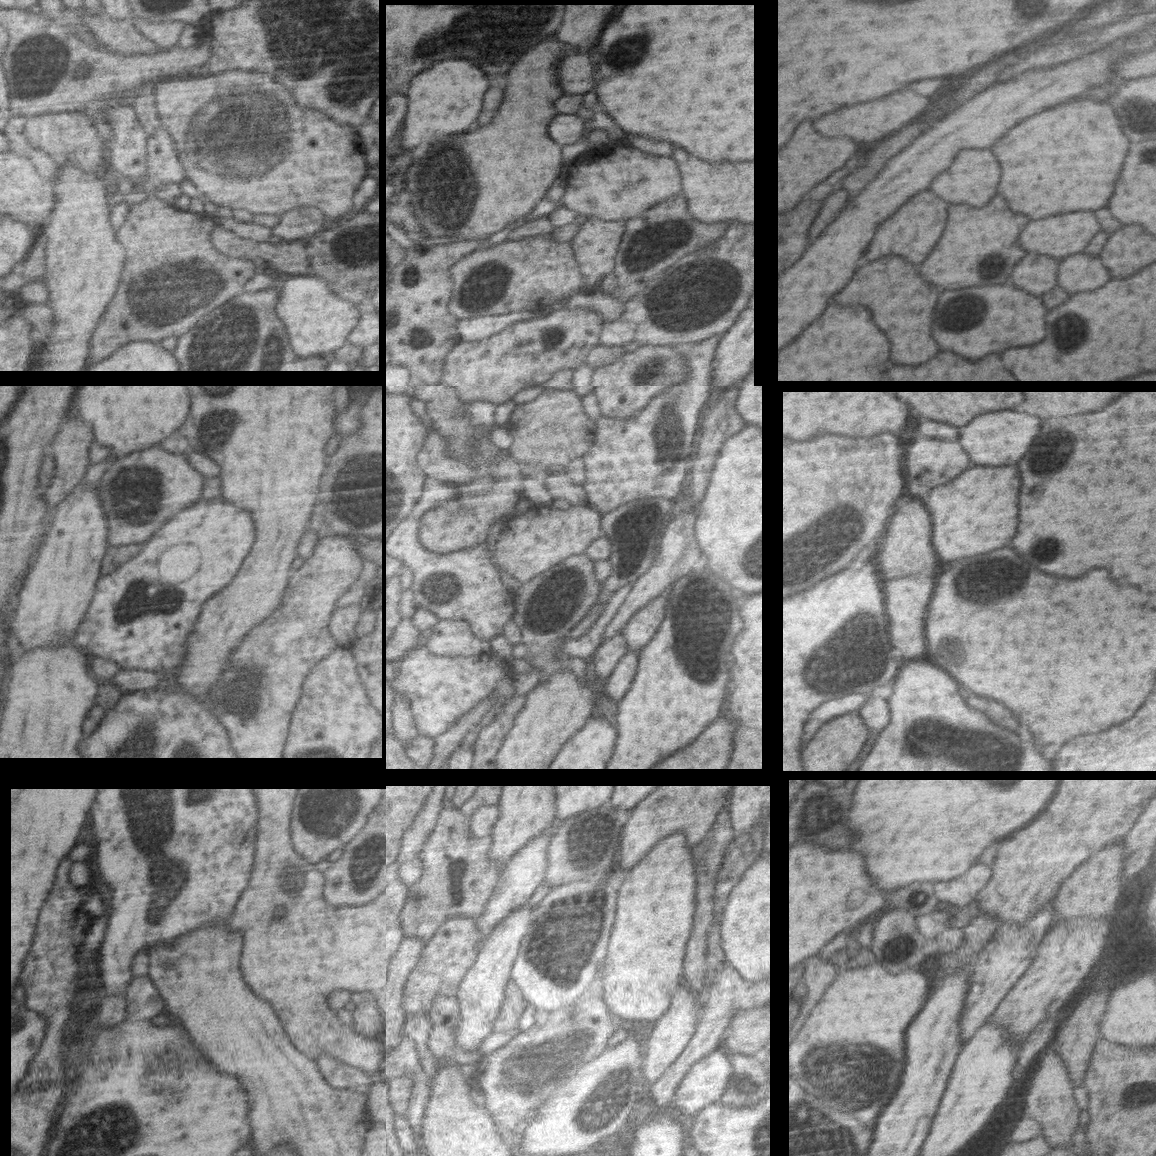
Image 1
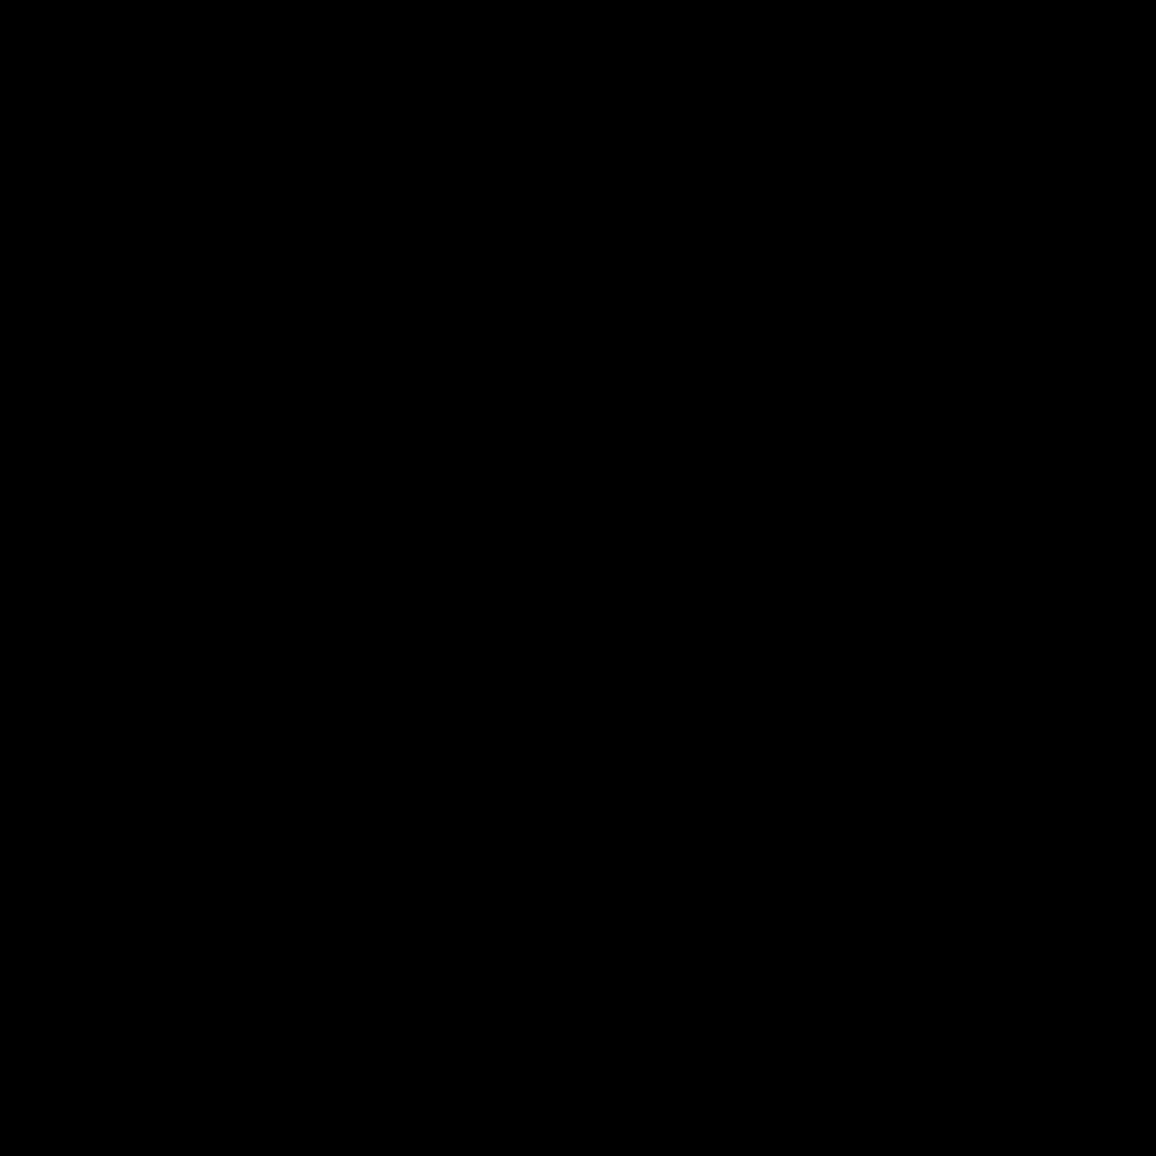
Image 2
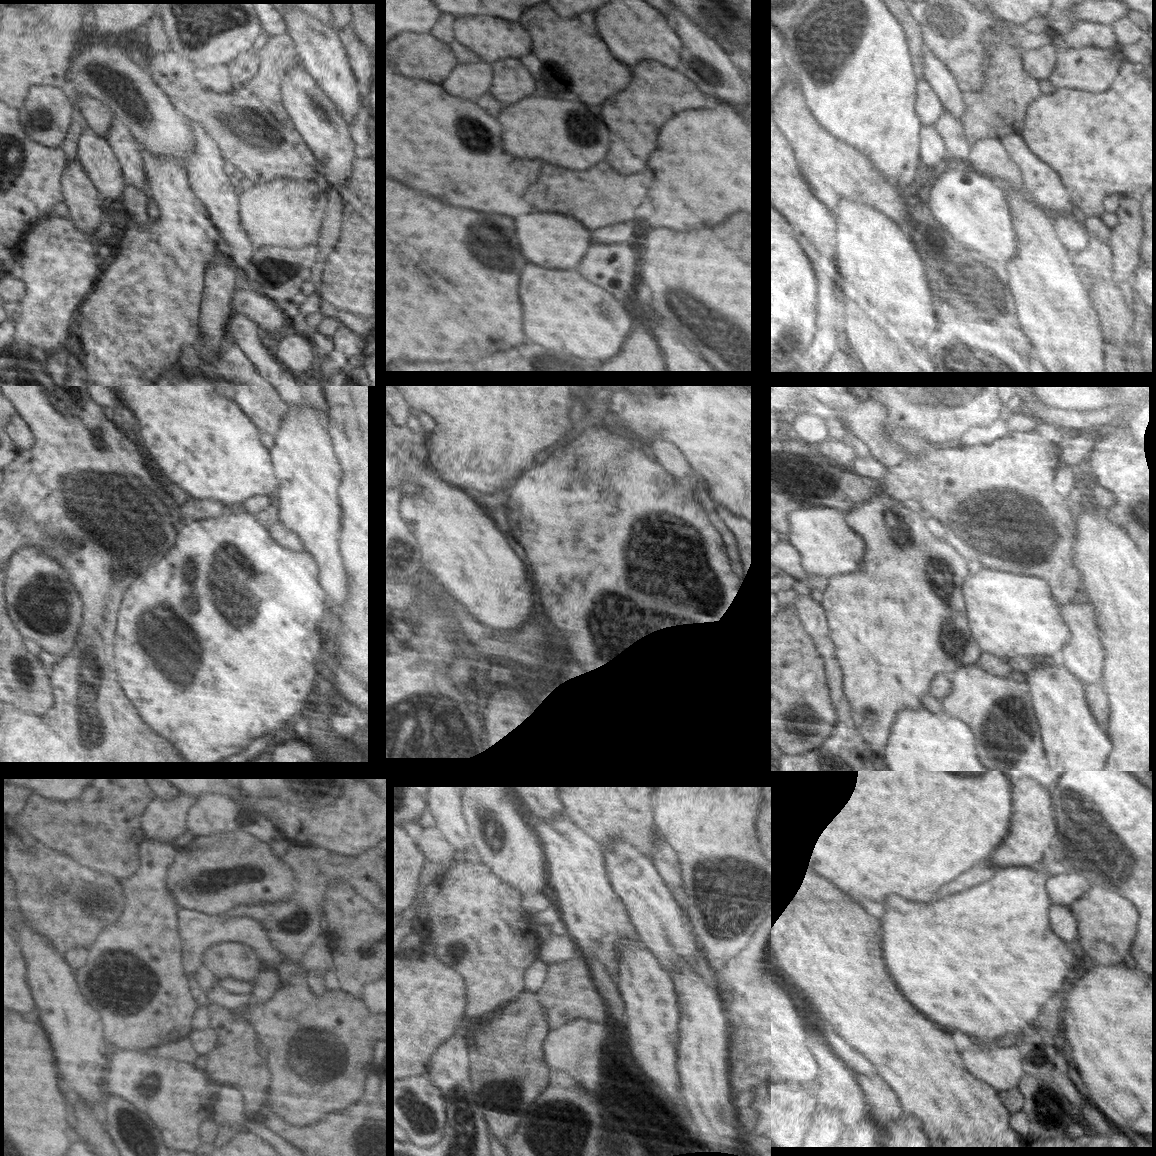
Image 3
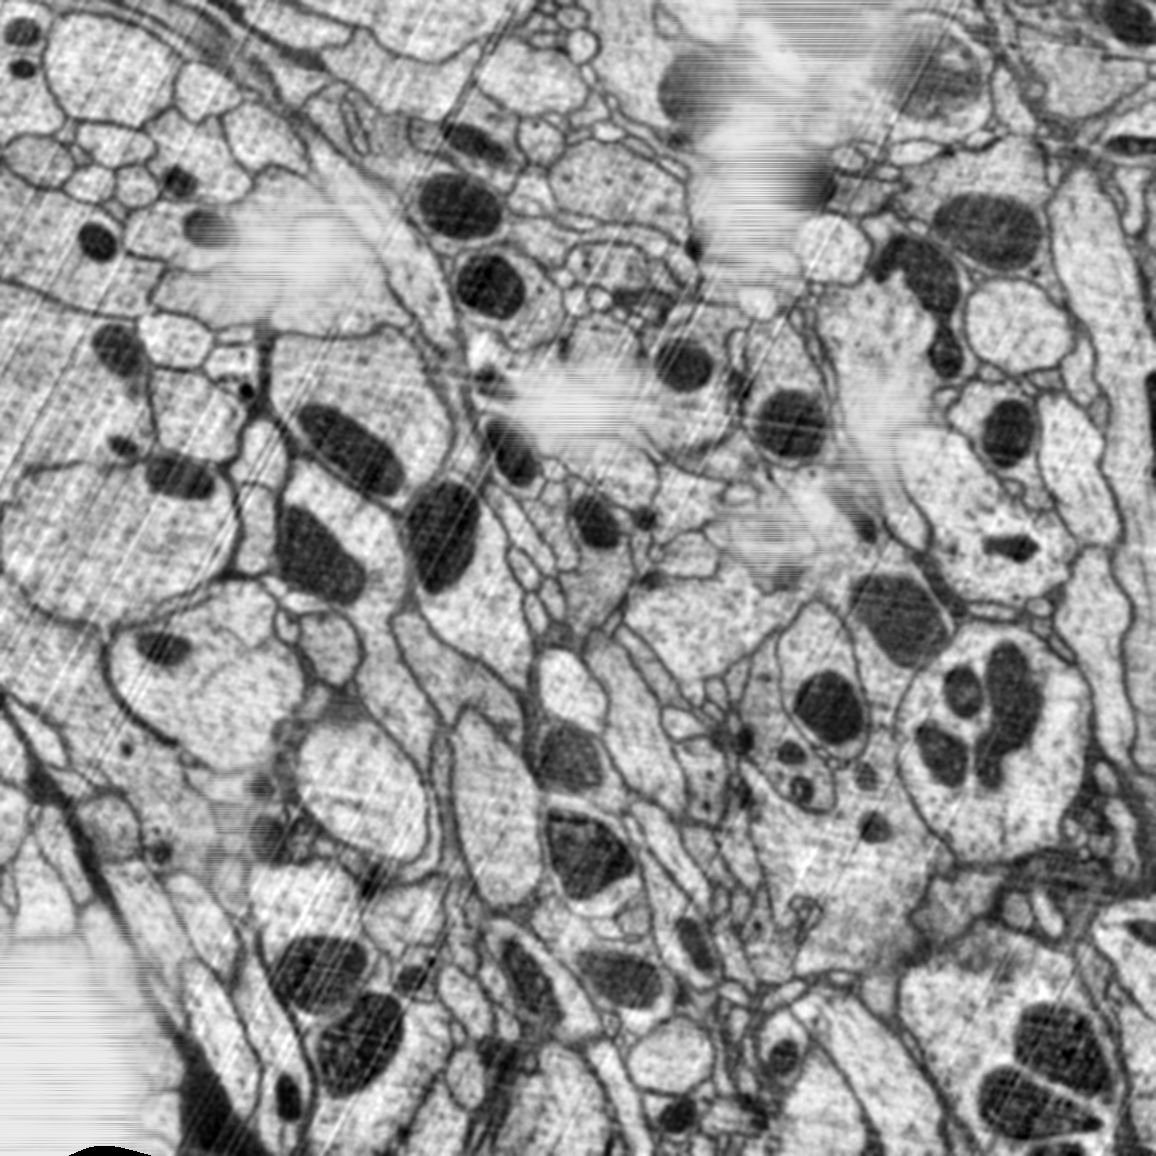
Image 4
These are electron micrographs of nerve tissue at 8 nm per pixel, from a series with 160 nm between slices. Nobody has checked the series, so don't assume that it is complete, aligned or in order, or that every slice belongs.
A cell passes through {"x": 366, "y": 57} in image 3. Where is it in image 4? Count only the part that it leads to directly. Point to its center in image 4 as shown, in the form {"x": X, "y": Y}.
{"x": 735, "y": 967}

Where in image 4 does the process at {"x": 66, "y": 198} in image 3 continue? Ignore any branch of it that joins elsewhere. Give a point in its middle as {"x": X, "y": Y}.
{"x": 465, "y": 1075}

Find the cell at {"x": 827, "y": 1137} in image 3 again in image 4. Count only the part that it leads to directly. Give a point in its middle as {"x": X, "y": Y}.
{"x": 44, "y": 909}

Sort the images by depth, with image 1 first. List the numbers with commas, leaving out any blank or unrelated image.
1, 4, 3

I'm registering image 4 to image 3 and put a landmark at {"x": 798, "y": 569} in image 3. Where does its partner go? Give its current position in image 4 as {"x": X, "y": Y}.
{"x": 790, "y": 271}

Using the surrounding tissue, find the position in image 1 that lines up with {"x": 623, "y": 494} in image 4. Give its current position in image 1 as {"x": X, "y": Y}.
{"x": 529, "y": 573}

